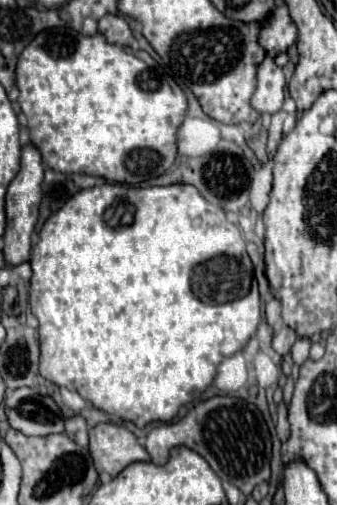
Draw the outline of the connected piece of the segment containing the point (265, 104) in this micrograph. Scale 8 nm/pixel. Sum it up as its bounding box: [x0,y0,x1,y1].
[251,57,285,113]

